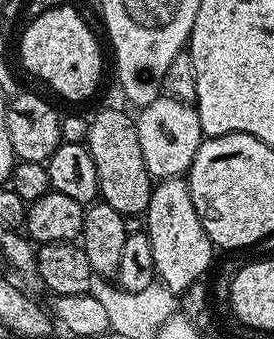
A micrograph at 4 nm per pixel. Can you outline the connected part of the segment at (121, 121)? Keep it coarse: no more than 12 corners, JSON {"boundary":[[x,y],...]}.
{"boundary":[[102,108],[86,149],[101,203],[142,216],[155,181],[133,115]]}

